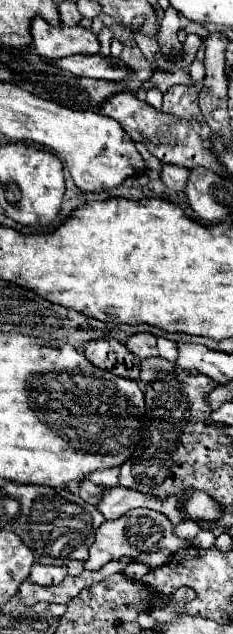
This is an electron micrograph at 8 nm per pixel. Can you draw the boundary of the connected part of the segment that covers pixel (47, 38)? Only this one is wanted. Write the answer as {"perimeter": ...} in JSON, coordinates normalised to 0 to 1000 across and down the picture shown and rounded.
{"perimeter":[[[150,27],[133,33],[133,58],[142,58],[142,77],[176,90],[227,96],[322,84],[382,84],[382,87],[425,84],[416,58],[348,39],[227,43],[193,30]]]}

